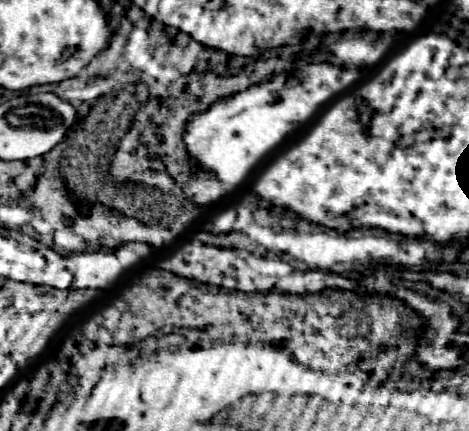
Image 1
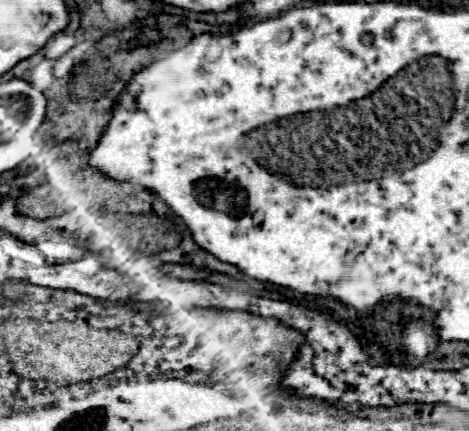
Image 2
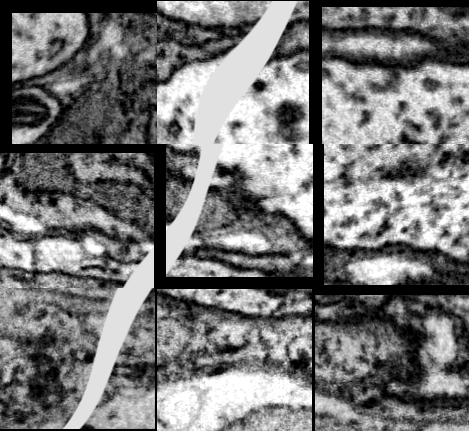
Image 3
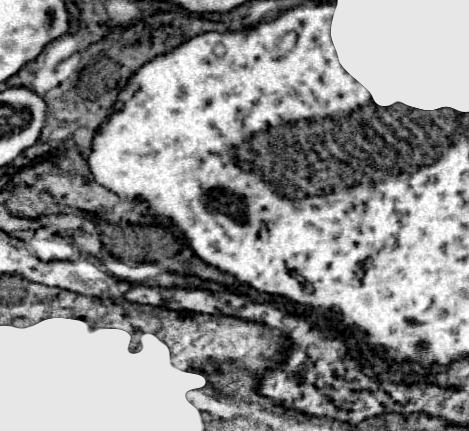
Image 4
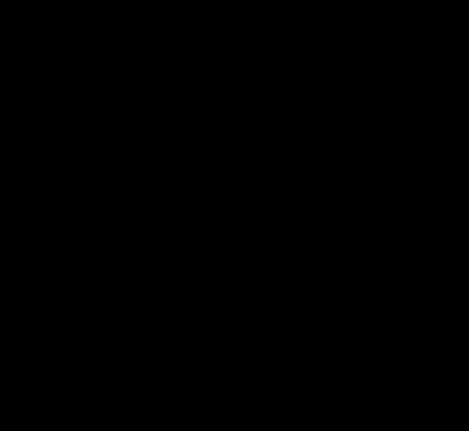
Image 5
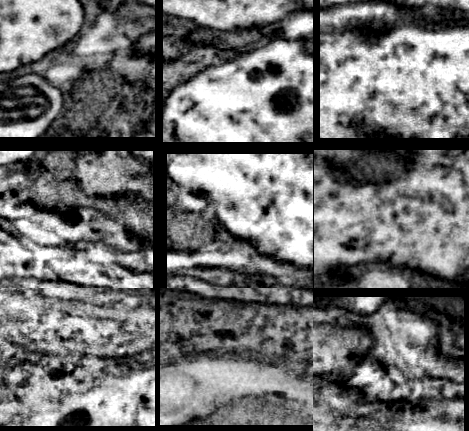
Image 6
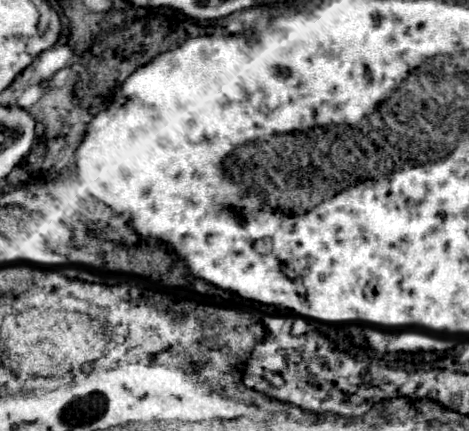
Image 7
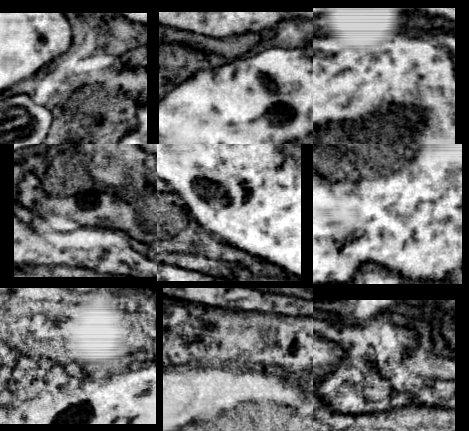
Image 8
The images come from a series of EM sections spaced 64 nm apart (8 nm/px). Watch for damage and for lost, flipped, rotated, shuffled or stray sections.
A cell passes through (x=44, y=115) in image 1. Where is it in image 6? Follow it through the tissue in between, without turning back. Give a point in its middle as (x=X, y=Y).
(x=9, y=117)

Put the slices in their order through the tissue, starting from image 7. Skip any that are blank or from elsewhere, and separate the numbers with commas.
7, 4, 2, 8, 6, 3, 1

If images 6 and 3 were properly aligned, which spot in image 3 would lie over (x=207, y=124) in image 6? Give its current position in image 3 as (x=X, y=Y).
(x=185, y=119)

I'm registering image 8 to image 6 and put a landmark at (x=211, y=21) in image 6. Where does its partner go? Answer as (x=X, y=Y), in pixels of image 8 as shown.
(x=206, y=34)

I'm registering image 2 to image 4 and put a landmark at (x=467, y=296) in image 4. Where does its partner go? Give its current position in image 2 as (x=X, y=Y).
(x=463, y=291)

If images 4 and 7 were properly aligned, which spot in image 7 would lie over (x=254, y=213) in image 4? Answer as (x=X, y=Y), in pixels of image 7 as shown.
(x=257, y=219)

